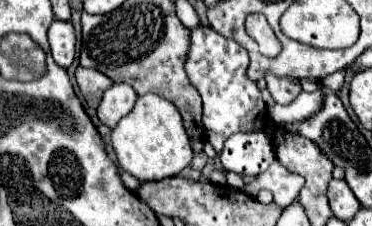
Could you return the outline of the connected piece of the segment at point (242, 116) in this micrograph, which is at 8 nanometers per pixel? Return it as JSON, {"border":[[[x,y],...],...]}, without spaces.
{"border":[[[211,27],[191,29],[191,47],[185,69],[191,83],[201,93],[205,137],[207,143],[211,143],[217,153],[223,151],[223,143],[233,133],[263,131],[267,125],[269,119],[267,109],[261,99],[257,83],[247,79],[247,63],[249,63],[247,51],[243,51],[239,43],[233,43],[233,39],[219,35]]]}

